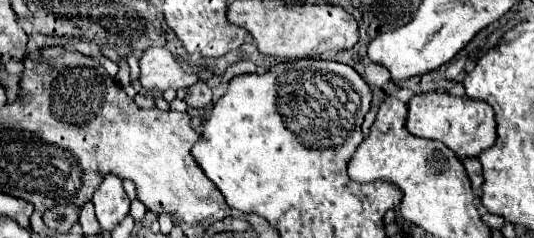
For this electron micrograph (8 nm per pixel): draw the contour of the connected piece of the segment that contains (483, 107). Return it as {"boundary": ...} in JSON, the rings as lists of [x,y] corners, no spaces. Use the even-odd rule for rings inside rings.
{"boundary":[[[423,93],[415,95],[409,103],[407,115],[407,129],[415,137],[425,137],[433,141],[445,143],[459,159],[465,157],[479,157],[485,149],[495,145],[495,119],[493,109],[485,101],[473,101],[467,95],[455,97],[449,93]]]}

